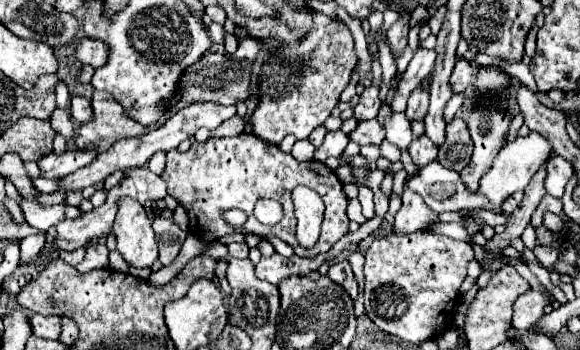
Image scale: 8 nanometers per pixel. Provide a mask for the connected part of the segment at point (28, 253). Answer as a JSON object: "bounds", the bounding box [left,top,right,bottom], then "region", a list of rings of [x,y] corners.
{"bounds":[19,234,45,266],"region":[[[43,234],[23,238],[23,240],[21,240],[21,244],[19,244],[19,246],[21,246],[21,264],[25,266],[25,262],[33,260],[35,256],[39,256],[39,252],[41,252],[43,244],[45,244],[45,236],[43,236]]]}

